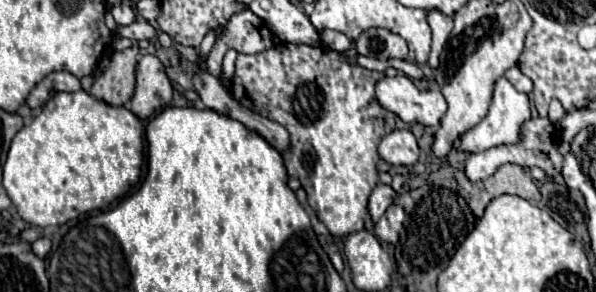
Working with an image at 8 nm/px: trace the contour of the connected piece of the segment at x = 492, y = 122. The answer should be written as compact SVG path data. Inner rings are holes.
M504 76L496 82L494 88L494 100L492 106L488 110L488 116L474 128L470 128L462 140L460 140L460 148L464 152L482 152L488 150L492 146L500 146L500 144L514 144L520 138L520 126L530 120L530 100L528 94L518 92Z

